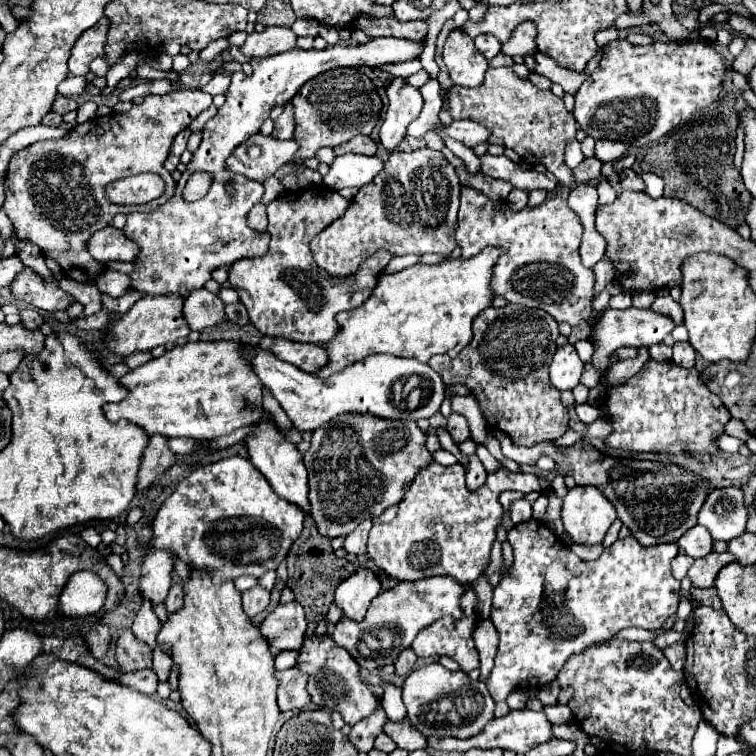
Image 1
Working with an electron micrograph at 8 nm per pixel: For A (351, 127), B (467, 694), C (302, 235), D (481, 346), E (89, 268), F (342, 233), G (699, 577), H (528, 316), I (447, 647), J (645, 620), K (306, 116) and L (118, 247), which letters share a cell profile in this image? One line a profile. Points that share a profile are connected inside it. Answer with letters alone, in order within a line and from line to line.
A K
B
C
D H
E
F
G
I
J
L

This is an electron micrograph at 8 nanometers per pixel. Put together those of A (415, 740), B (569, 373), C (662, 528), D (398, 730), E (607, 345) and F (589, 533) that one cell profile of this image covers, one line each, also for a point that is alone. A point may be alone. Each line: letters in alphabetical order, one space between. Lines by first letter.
A D
B
C
E
F

